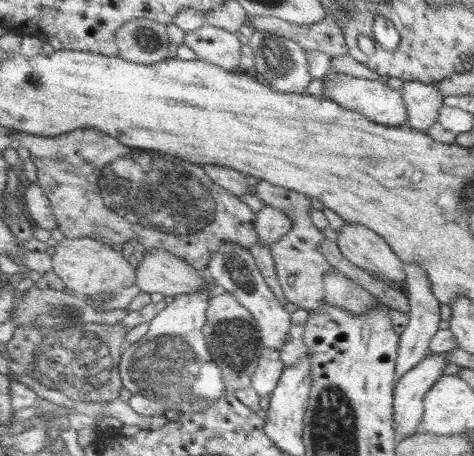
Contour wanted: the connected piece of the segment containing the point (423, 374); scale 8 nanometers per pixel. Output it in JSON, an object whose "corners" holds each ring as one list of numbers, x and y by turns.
{"corners":[[445,352,428,353,414,368,395,381,393,427,398,440,411,437,421,427,424,395,443,375]]}

